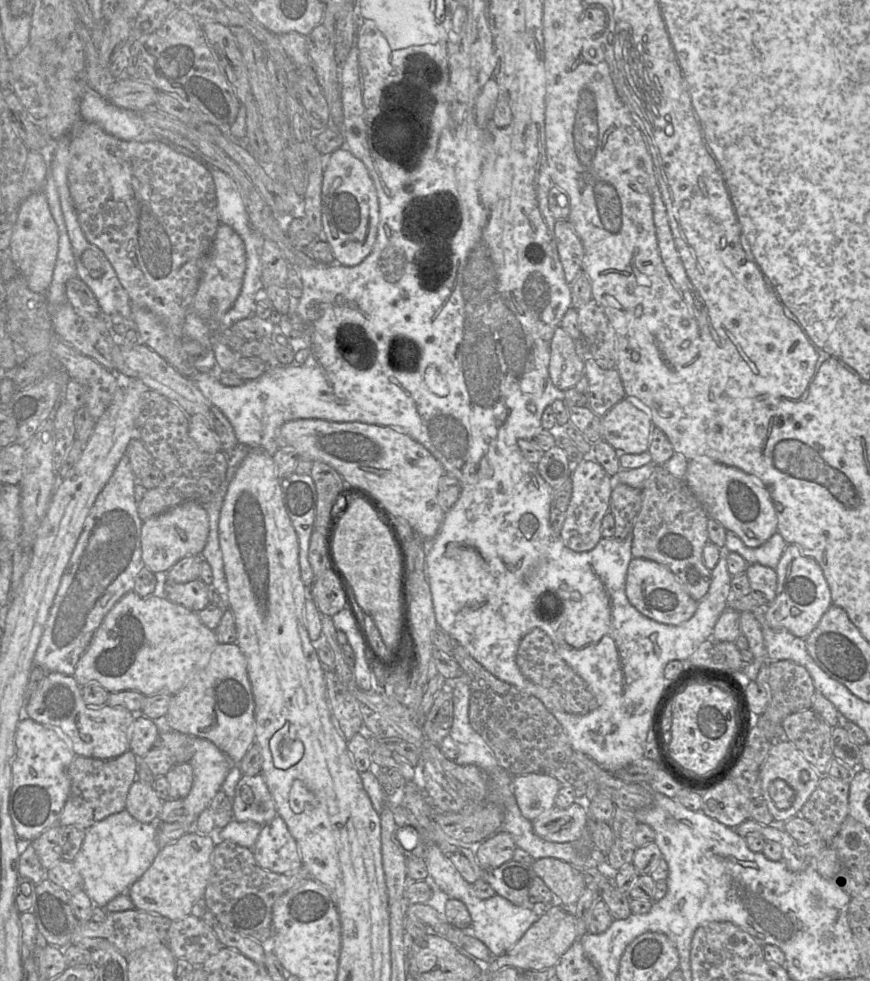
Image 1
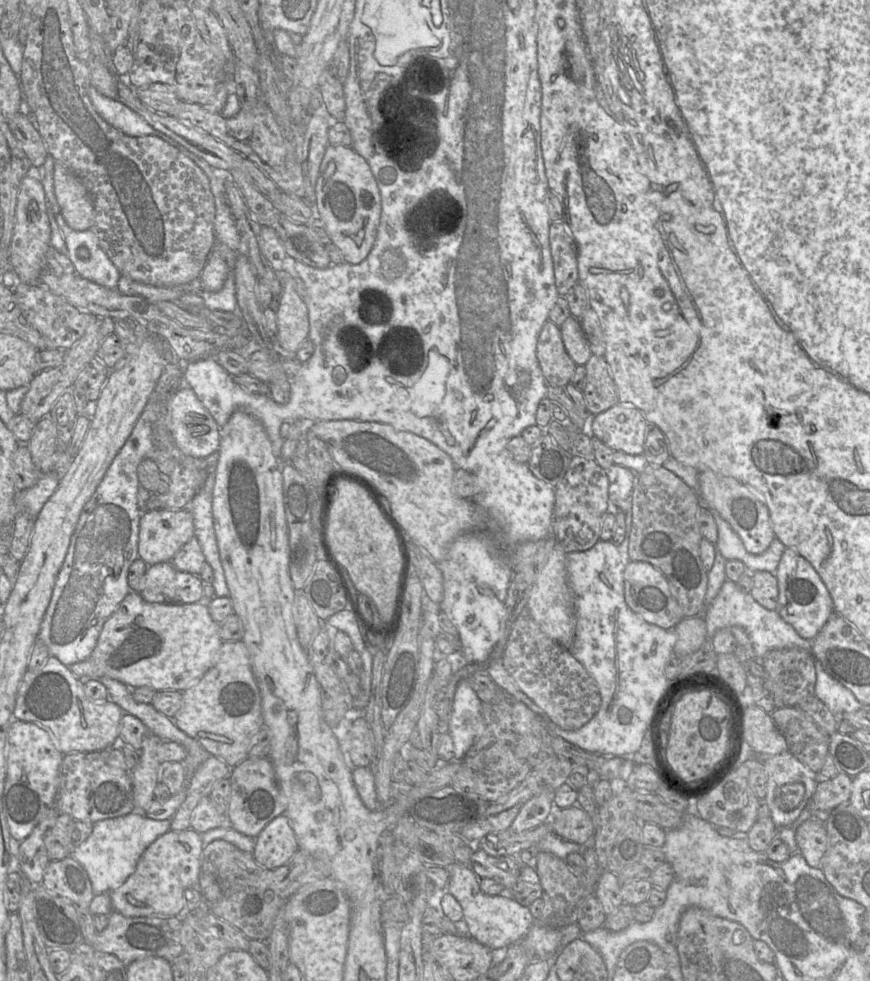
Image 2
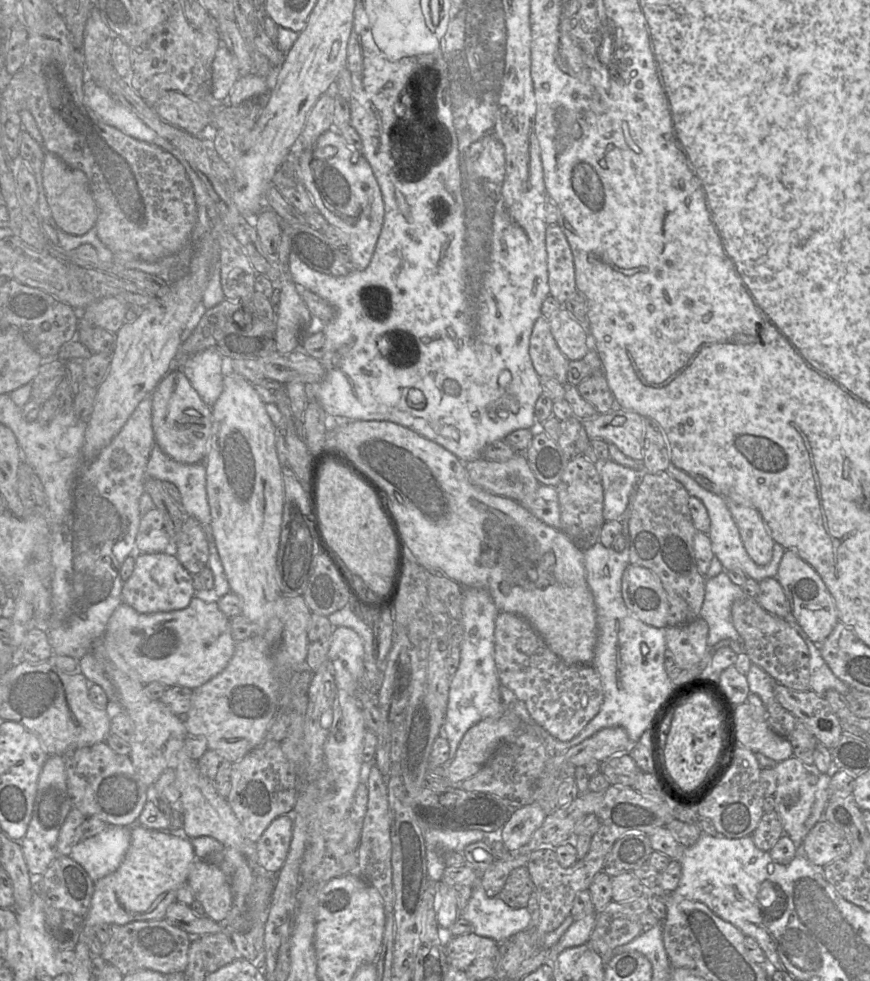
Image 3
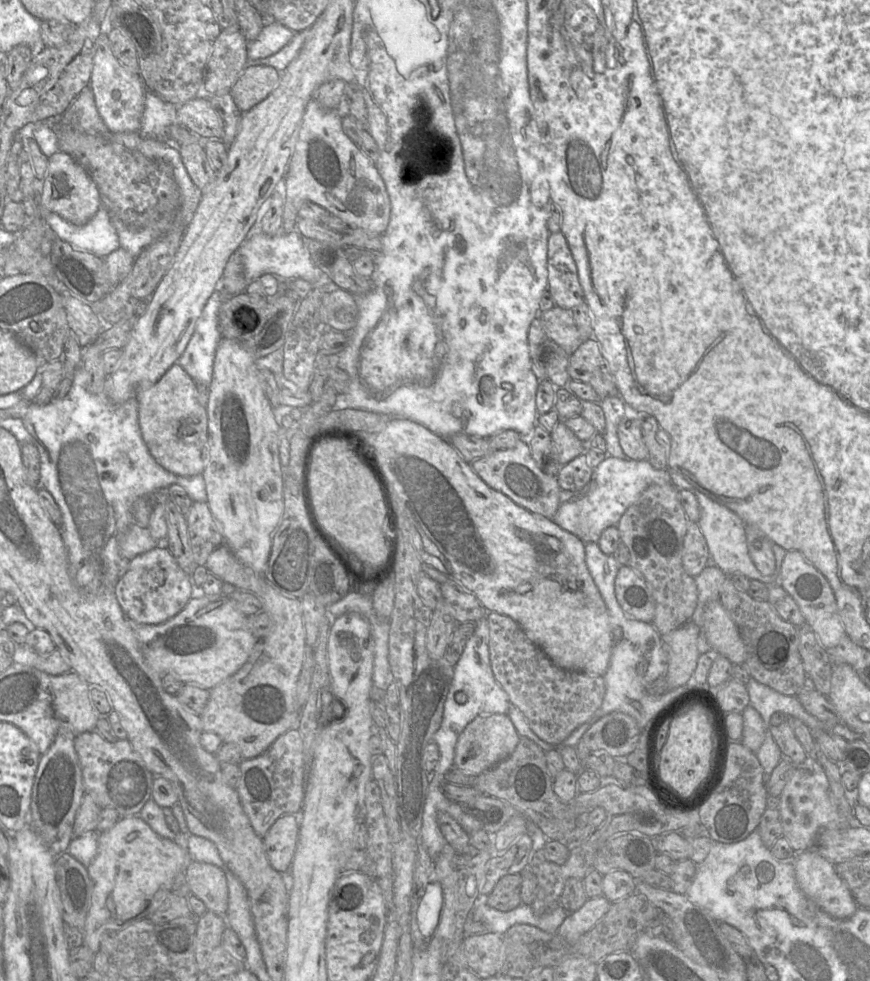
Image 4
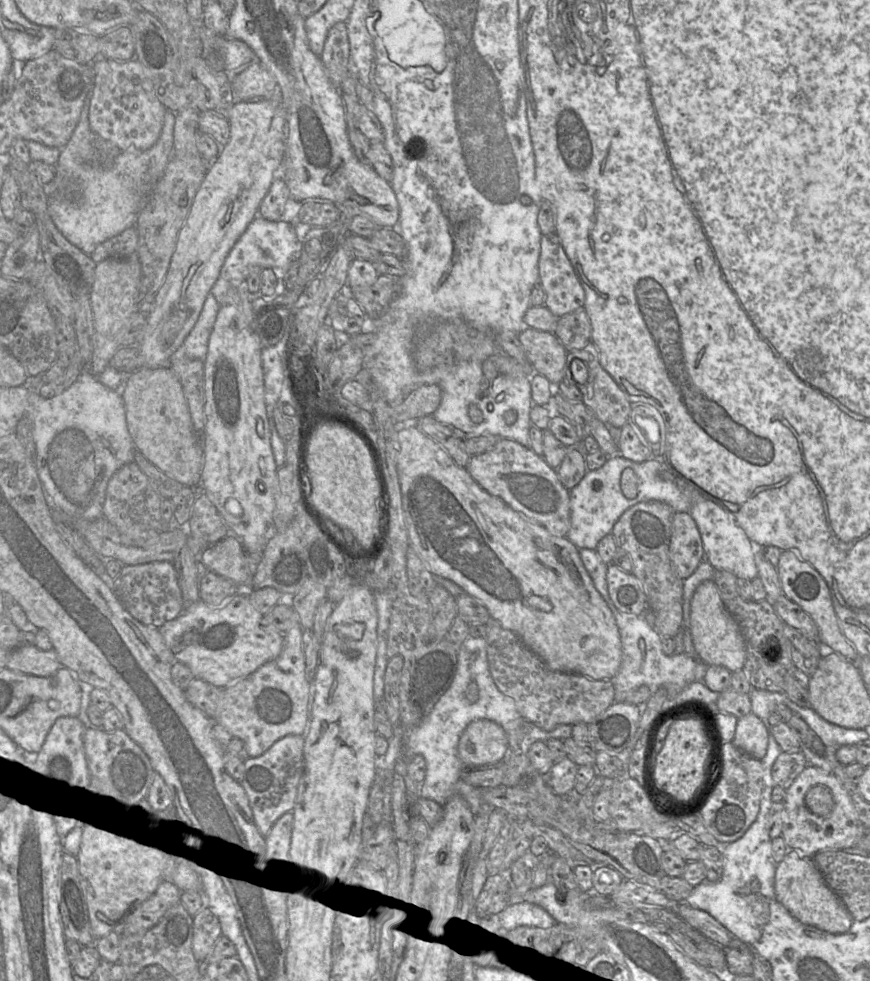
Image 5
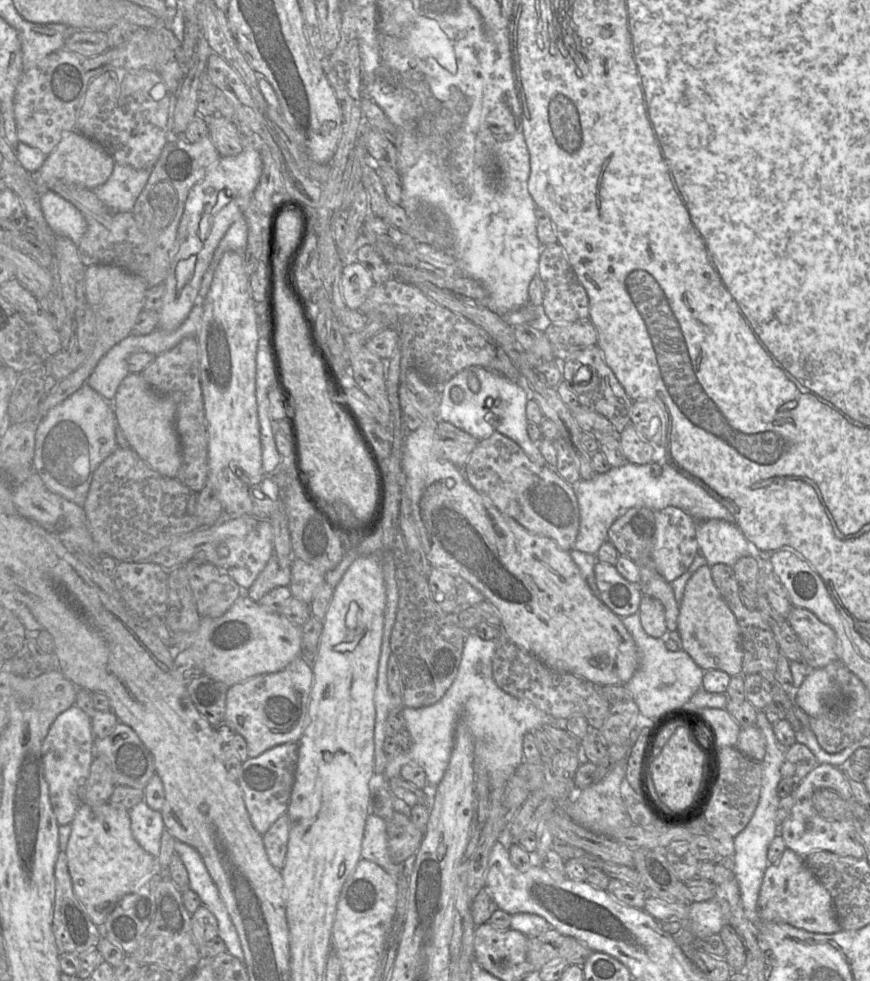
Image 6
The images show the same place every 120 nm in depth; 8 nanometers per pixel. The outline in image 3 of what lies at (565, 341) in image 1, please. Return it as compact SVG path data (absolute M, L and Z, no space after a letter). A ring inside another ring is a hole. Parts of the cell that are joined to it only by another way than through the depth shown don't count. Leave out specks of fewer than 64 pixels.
M539 316L532 328L529 340L529 355L539 377L552 378L566 384L569 360L560 351L551 333L548 319Z

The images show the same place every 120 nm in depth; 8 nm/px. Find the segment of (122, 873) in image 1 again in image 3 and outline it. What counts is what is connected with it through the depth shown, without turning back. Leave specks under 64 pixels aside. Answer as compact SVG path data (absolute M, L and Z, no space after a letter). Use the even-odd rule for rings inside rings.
M108 825L101 833L81 840L70 853L94 882L120 866L131 841L130 827Z

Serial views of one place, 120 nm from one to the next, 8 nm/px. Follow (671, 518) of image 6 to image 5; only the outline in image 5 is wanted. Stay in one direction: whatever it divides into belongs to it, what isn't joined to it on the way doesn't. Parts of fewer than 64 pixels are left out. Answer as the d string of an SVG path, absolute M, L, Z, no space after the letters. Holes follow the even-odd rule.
M674 512L669 545L669 558L675 574L682 580L688 578L704 560L704 549L696 522L689 512Z

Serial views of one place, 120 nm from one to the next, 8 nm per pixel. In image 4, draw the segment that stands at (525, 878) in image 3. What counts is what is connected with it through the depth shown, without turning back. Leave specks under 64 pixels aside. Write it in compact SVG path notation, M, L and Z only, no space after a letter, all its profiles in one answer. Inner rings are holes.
M511 874L502 877L485 902L492 908L508 912L517 908L521 903L521 874Z

